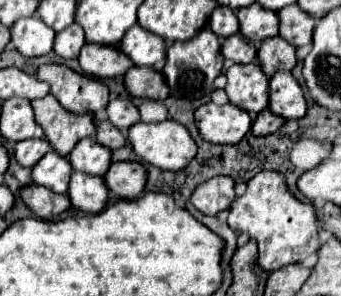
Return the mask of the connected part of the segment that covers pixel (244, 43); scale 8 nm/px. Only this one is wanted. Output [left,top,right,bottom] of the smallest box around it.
[222,33,256,63]

